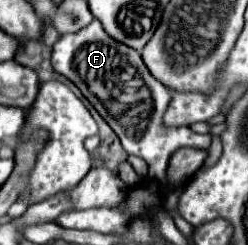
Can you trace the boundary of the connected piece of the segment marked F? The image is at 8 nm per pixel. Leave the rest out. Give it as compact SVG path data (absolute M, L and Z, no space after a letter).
M93 19L87 27L83 27L81 31L77 33L69 33L69 35L63 35L55 47L53 47L53 57L51 57L51 63L53 63L53 69L61 75L65 75L71 83L75 83L79 87L79 91L85 95L85 99L97 109L97 113L109 123L109 127L117 133L117 137L121 139L121 145L127 153L131 155L137 155L141 157L147 167L149 167L149 173L147 173L147 183L153 185L153 189L157 191L163 191L165 185L167 185L167 165L169 165L169 159L171 155L181 149L181 147L195 147L195 149L201 149L201 151L207 151L209 145L211 145L211 135L199 135L199 133L193 133L189 127L165 127L161 117L171 101L171 93L165 85L161 85L149 71L147 67L143 65L143 59L139 55L139 51L123 45L123 43L117 43L115 39L111 39L101 23L97 19Z

